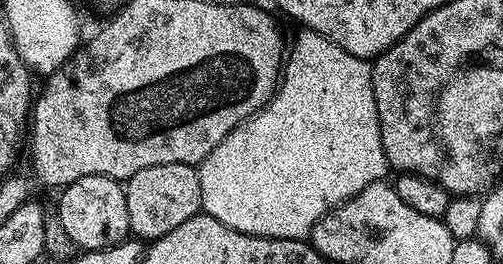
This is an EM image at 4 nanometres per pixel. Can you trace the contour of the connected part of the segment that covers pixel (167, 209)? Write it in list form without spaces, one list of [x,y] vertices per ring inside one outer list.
[[[187,162],[155,164],[151,168],[143,168],[127,179],[124,188],[129,228],[141,240],[162,238],[167,232],[179,228],[183,220],[191,220],[191,216],[195,216],[201,210],[197,173]]]

